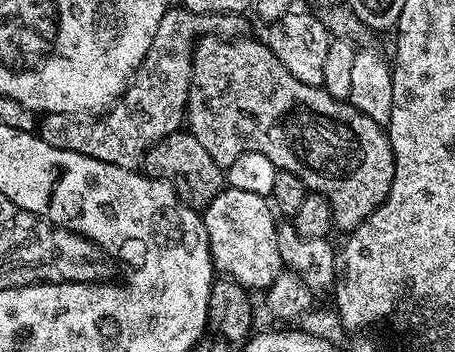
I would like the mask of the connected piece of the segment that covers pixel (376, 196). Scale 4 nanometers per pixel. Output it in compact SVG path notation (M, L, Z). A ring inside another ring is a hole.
M208 35L200 37L195 42L191 58L191 89L187 92L187 112L185 114L189 132L195 136L197 143L201 143L201 147L205 147L205 151L209 151L209 155L213 155L216 163L224 167L231 165L233 159L237 159L237 155L242 153L257 151L261 155L265 155L265 159L272 161L276 170L284 169L293 175L297 175L301 179L301 183L307 185L310 192L320 193L327 200L329 207L333 207L335 212L336 230L350 231L356 229L387 198L393 183L395 156L391 150L391 144L387 141L384 126L373 123L373 119L369 119L367 115L361 115L361 111L357 111L357 107L353 107L350 100L338 101L336 97L329 95L329 91L325 88L310 85L309 83L301 83L301 79L293 79L293 75L289 75L289 71L285 71L285 67L277 59L277 55L273 55L273 51L266 43L262 40L254 41L253 38L246 37L244 36L242 39L224 39L218 35Z

